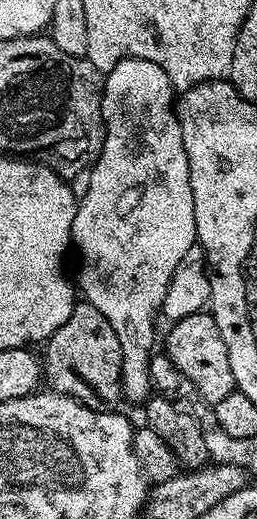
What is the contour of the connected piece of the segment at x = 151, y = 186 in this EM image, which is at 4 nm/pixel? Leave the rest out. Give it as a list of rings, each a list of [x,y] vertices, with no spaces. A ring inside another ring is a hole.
[[[141,58],[117,62],[117,66],[103,76],[101,110],[105,121],[103,149],[89,169],[87,193],[78,201],[71,227],[74,247],[79,247],[77,288],[82,299],[97,306],[97,310],[112,320],[117,329],[123,355],[123,400],[143,402],[153,392],[151,357],[156,351],[154,316],[160,315],[165,290],[169,290],[173,274],[188,259],[190,252],[187,251],[197,244],[189,158],[185,154],[185,142],[179,125],[177,93],[157,62],[145,62]]]

